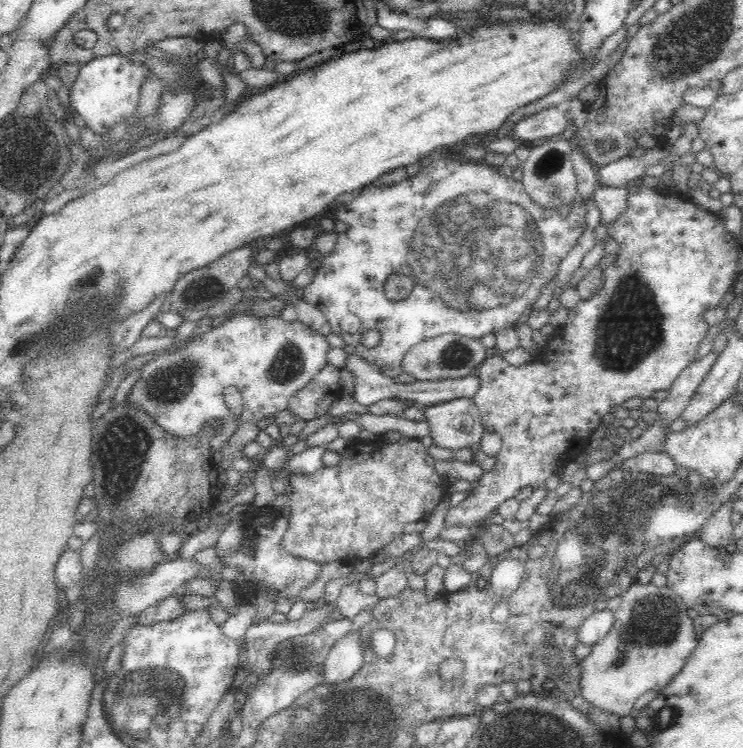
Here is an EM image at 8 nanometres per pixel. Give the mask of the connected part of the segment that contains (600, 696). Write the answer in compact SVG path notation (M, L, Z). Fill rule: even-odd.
M632 584L626 592L621 594L621 604L613 612L615 623L608 634L594 646L577 642L572 649L576 656L583 660L580 663L582 669L580 676L580 689L582 697L592 707L596 707L606 713L618 715L618 717L633 716L634 703L645 692L650 690L662 691L669 683L672 683L674 674L682 671L686 659L696 648L698 640L692 625L693 620L688 615L687 607L675 592L667 586L654 586L654 584Z

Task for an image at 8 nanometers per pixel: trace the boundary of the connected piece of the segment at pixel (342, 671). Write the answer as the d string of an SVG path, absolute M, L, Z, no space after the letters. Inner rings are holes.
M351 629L329 650L324 663L324 683L338 685L349 680L362 666L363 658L361 636Z

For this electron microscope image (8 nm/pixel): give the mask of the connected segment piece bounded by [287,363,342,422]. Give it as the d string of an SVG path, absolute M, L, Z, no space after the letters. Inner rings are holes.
M327 363L314 378L290 397L287 409L297 420L306 422L326 415L332 401L342 394L338 386L340 367Z

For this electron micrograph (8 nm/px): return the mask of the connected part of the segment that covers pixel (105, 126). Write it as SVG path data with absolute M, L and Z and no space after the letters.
M122 53L96 57L81 66L76 81L68 90L70 105L84 119L86 127L96 135L106 137L117 123L137 114L140 90L147 82L146 73L148 68L144 63L133 62Z

